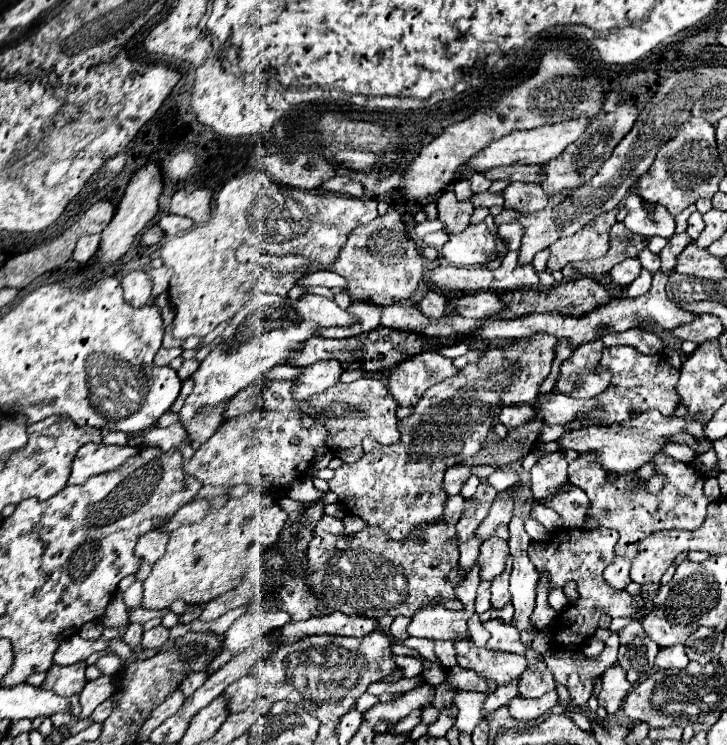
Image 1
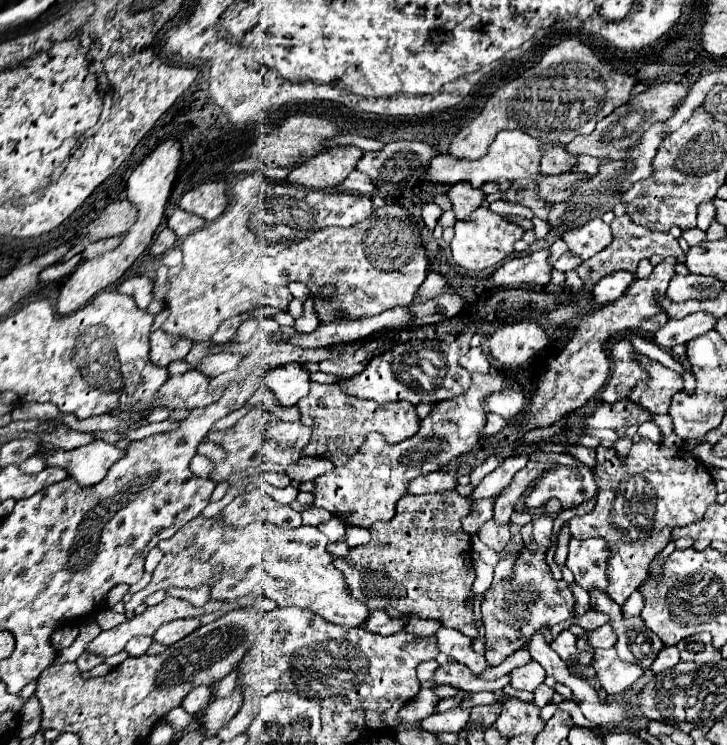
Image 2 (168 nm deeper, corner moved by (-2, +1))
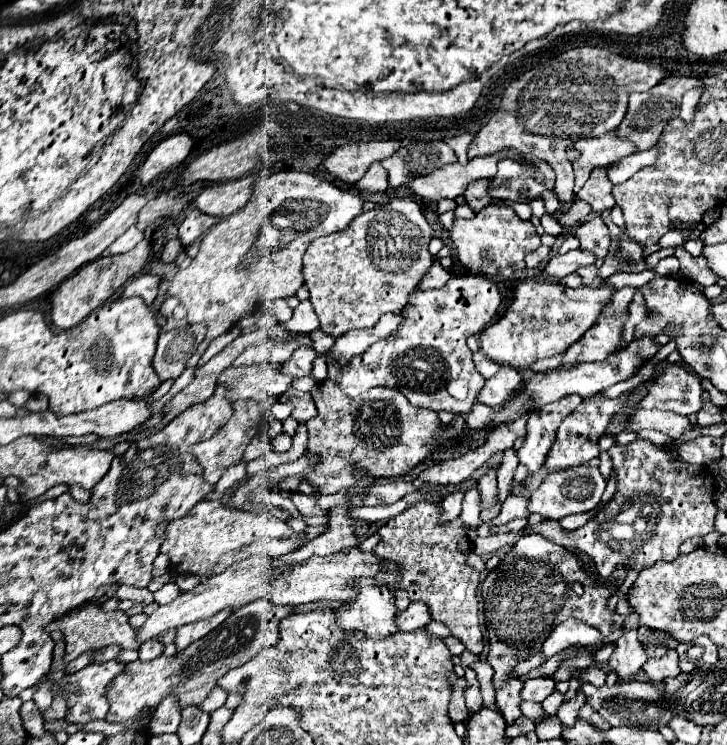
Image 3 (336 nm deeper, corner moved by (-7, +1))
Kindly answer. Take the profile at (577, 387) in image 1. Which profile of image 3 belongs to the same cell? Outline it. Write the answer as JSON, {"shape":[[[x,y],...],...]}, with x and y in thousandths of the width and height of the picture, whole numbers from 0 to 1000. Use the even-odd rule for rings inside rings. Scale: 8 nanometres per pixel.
{"shape":[[[917,490],[917,495],[901,506],[904,509],[893,511],[893,530],[879,541],[879,546],[917,549],[934,557],[961,554],[967,546],[967,519],[961,506],[934,490]]]}

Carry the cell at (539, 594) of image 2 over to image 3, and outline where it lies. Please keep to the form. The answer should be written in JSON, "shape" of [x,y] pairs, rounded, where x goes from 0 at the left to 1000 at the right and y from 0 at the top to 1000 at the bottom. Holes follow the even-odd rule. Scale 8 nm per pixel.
{"shape":[[[719,718],[686,753],[684,764],[664,777],[662,799],[667,807],[667,836],[673,850],[670,887],[681,901],[678,917],[684,928],[684,946],[689,949],[697,970],[706,970],[717,960],[714,930],[719,925],[719,914],[706,909],[703,901],[711,890],[725,887],[744,874],[763,839],[785,828],[805,831],[807,839],[821,842],[821,847],[832,855],[857,842],[857,828],[849,820],[838,820],[835,809],[849,796],[849,788],[862,777],[862,764],[849,761],[840,777],[843,780],[805,766],[802,753],[791,742],[763,734],[763,729],[752,729],[744,718]],[[794,780],[805,788],[802,801],[788,793],[788,783]]]}

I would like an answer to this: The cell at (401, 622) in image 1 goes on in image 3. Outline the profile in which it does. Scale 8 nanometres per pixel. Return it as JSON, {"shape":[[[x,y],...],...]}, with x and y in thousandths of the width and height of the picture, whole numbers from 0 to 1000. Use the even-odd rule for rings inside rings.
{"shape":[[[597,832],[593,834],[593,836],[590,836],[585,844],[589,852],[593,855],[612,856],[619,852],[619,847],[612,839]]]}

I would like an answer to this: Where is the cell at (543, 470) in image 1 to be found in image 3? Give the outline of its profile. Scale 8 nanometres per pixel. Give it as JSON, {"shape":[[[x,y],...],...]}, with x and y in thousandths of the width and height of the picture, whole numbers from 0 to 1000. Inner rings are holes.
{"shape":[[[796,624],[796,627],[755,635],[747,643],[747,648],[739,654],[739,659],[728,667],[728,689],[741,689],[750,697],[772,697],[780,691],[813,686],[824,678],[832,651],[835,646],[824,635],[824,630],[810,624]]]}

